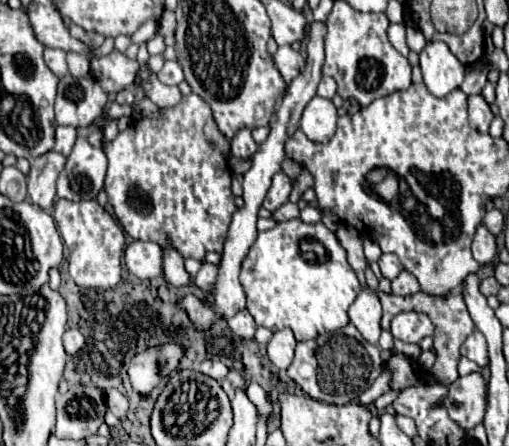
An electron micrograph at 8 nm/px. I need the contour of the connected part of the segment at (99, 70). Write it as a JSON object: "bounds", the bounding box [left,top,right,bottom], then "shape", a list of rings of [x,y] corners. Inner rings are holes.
{"bounds":[90,51,136,93],"shape":[[[112,51],[110,55],[94,55],[90,61],[92,75],[104,87],[106,93],[118,93],[136,81],[136,59],[128,59],[120,51]]]}

